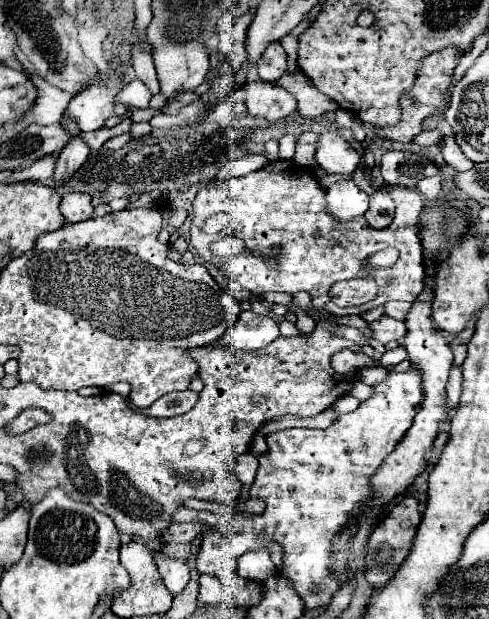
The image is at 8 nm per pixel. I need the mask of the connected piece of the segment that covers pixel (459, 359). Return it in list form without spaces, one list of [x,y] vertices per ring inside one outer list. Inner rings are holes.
[[[453,339],[453,341],[451,341],[451,351],[453,351],[453,355],[455,355],[455,359],[453,359],[453,365],[455,365],[455,367],[459,367],[459,365],[463,363],[465,355],[467,355],[467,341]]]

